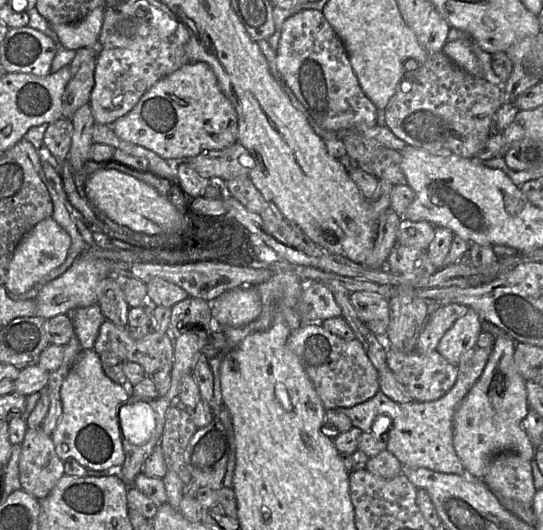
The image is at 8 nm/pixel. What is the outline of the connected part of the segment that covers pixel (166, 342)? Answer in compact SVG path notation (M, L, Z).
M106 319L100 326L99 334L93 349L98 354L103 352L112 352L124 361L138 363L149 376L152 376L160 370L171 371L173 367L174 345L173 336L170 332L165 333L154 331L144 338L136 340L131 336L130 327L118 326Z

